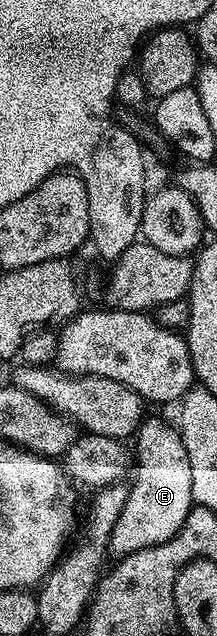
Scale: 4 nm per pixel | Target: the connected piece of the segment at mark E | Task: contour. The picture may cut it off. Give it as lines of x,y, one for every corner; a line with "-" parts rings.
146,416
134,436
133,483
109,538
108,554
116,560
139,549
170,540
182,528
193,502
191,463
180,430
159,417

